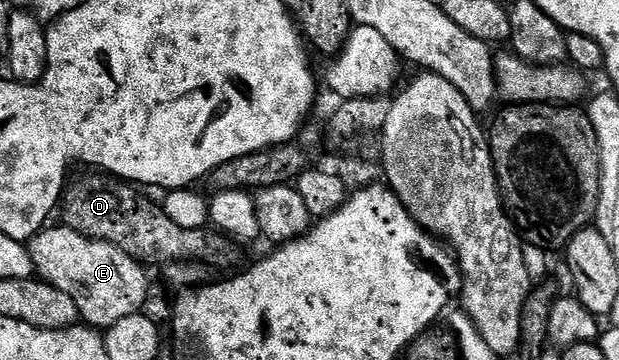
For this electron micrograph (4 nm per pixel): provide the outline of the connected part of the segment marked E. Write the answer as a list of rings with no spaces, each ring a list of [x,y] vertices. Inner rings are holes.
[[[46,227],[29,238],[27,248],[36,276],[71,295],[86,326],[105,331],[127,316],[140,314],[149,297],[146,266],[111,243],[95,241],[68,227],[60,228]]]

